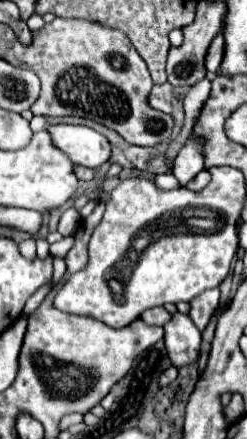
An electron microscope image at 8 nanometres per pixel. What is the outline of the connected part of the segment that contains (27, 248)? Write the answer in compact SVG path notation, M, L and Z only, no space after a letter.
M29 237L20 243L21 254L28 260L33 261L36 258L36 239Z

